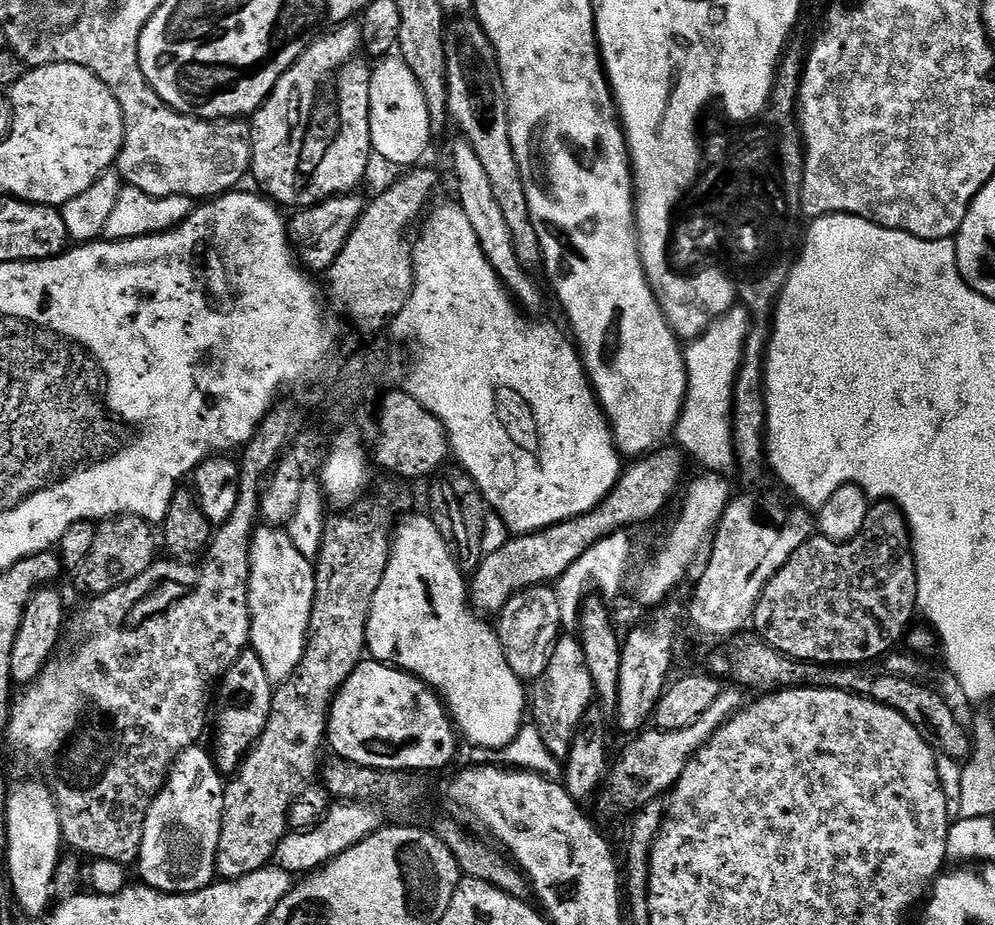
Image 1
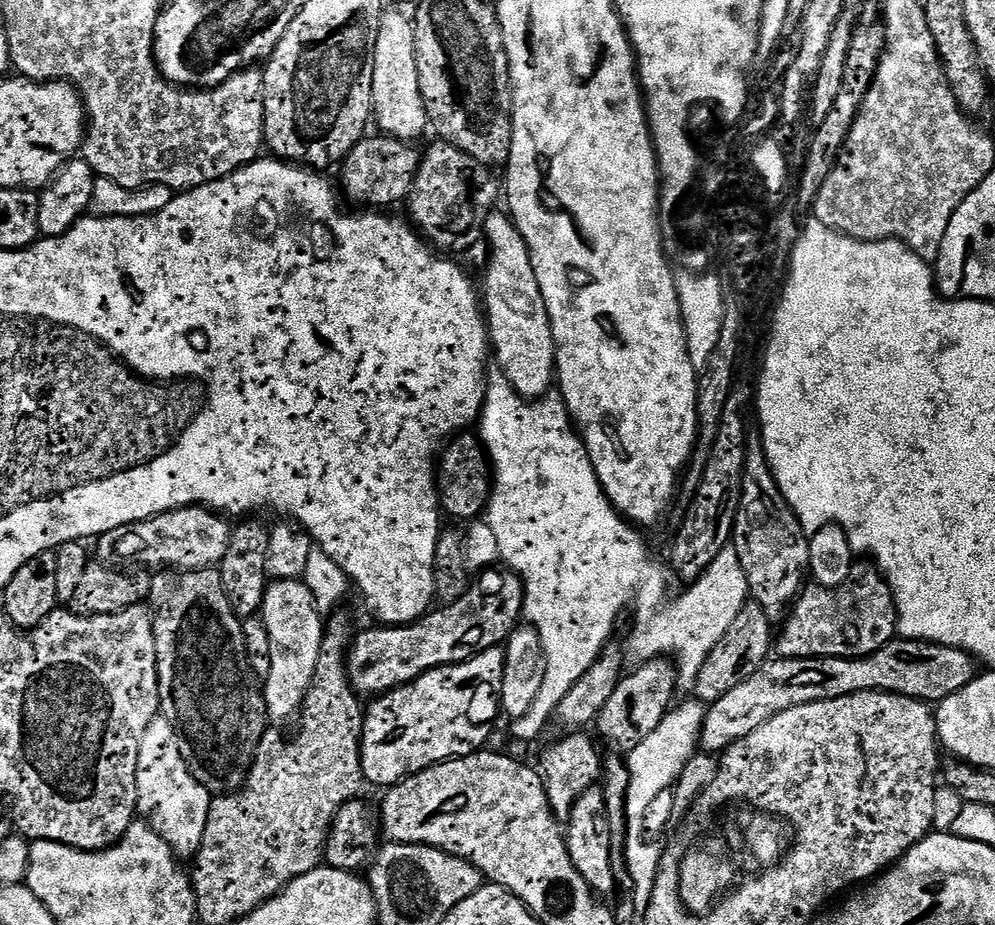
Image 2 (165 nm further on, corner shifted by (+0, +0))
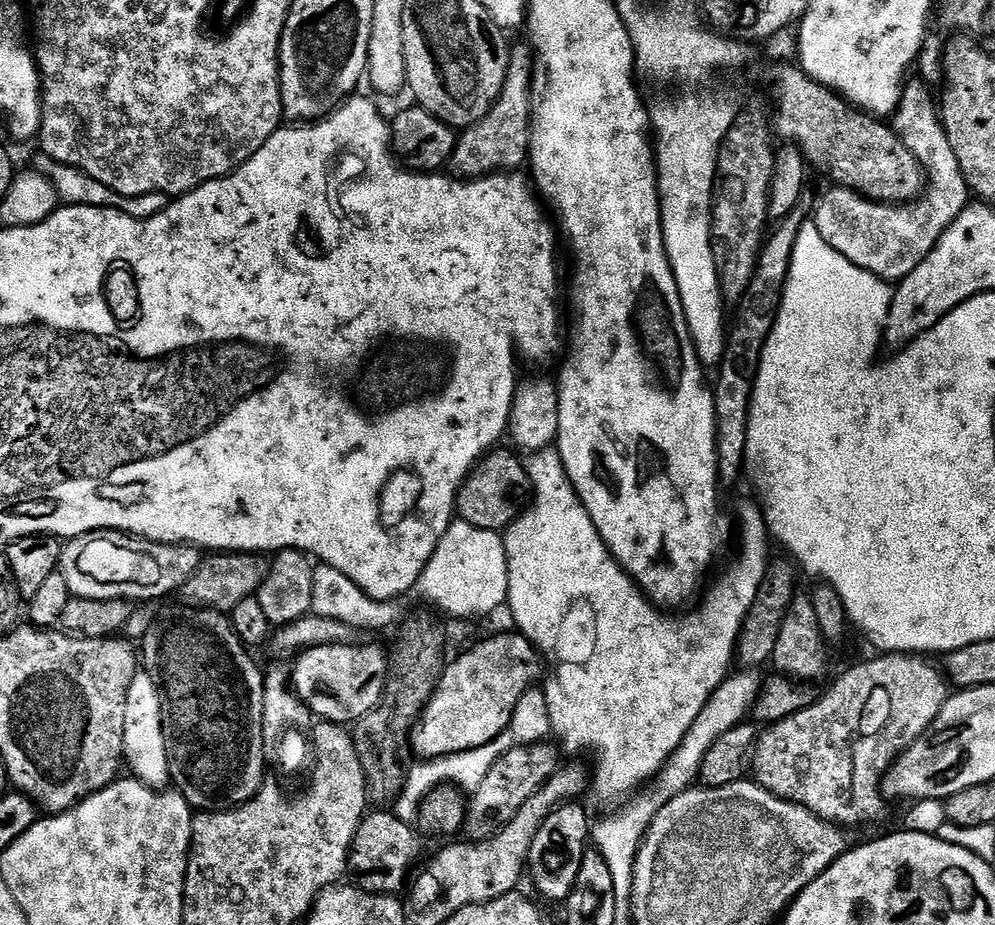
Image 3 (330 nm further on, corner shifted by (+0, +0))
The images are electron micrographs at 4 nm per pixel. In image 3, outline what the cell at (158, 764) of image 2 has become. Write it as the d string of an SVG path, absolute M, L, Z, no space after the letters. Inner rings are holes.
M137 671L136 677L132 679L132 684L128 688L128 700L124 703L124 760L132 767L131 775L135 779L141 780L143 784L148 784L157 790L164 790L169 787L172 775L168 765L168 747L164 737L164 723L160 721L160 711L162 702L160 701L160 685L156 682L156 677L151 671Z

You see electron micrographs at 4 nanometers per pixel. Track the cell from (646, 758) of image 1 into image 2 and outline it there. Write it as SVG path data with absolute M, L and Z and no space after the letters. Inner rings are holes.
M897 638L891 640L886 646L882 646L882 650L869 656L857 656L854 660L847 660L841 656L819 656L801 660L772 658L761 665L756 673L750 674L748 680L735 686L734 690L730 690L728 694L723 695L713 704L707 705L698 748L699 751L709 754L722 753L734 742L746 738L746 734L754 734L754 730L758 730L758 726L770 722L770 718L774 718L794 706L806 706L810 702L826 702L834 698L846 698L850 694L859 692L892 692L896 696L905 696L925 702L939 702L950 698L950 694L958 694L958 690L965 688L971 680L976 679L977 675L977 661L969 652L963 652L961 648L951 648L945 644L931 644L928 640Z

